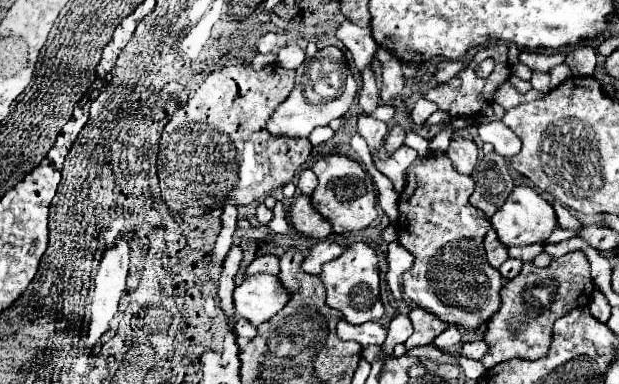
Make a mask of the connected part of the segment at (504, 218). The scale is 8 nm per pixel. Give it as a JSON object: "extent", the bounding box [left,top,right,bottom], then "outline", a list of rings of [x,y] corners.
{"extent":[490,185,558,247],"outline":[[[524,185],[514,187],[506,203],[490,221],[504,245],[520,245],[520,247],[532,245],[532,243],[546,243],[546,239],[552,235],[552,231],[558,225],[552,205],[546,199],[542,199],[534,189],[524,187]]]}

